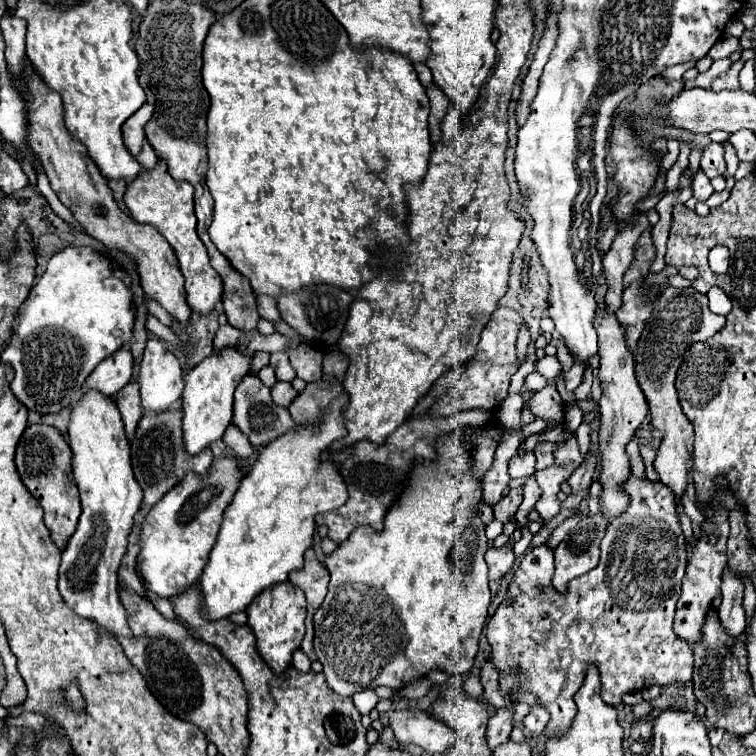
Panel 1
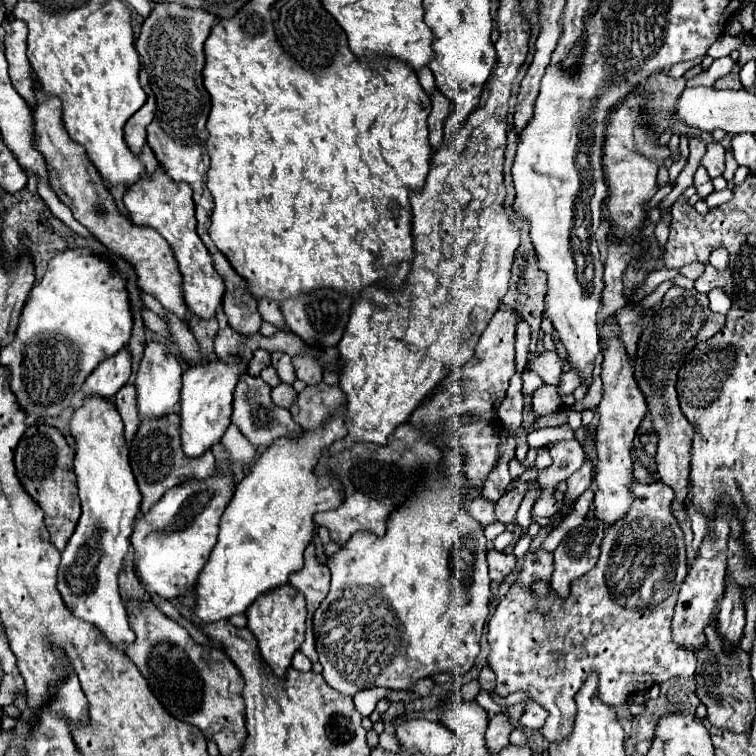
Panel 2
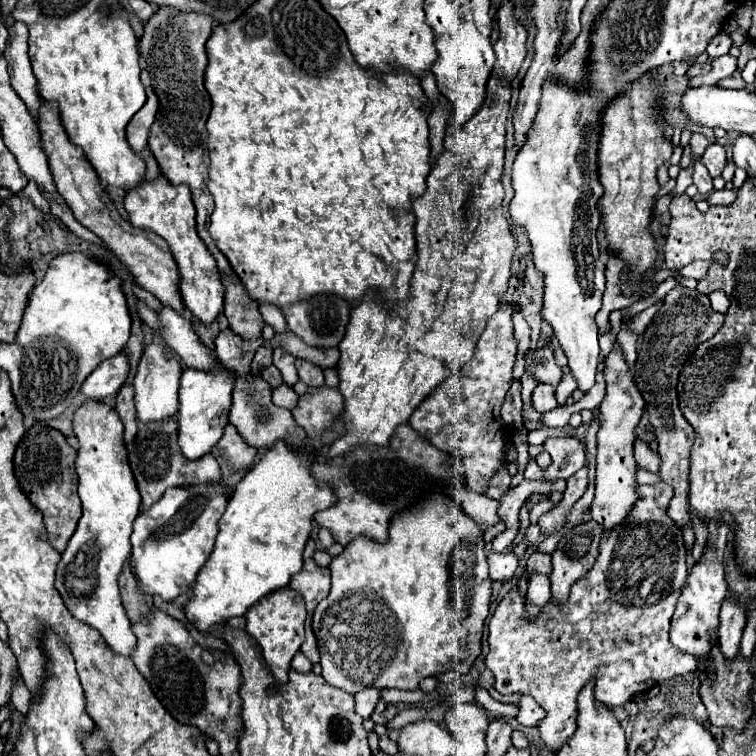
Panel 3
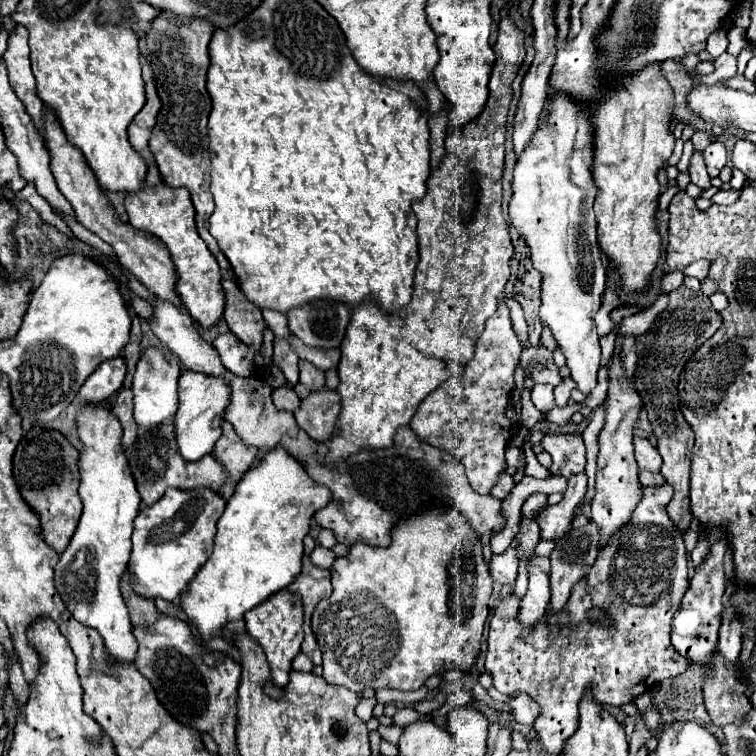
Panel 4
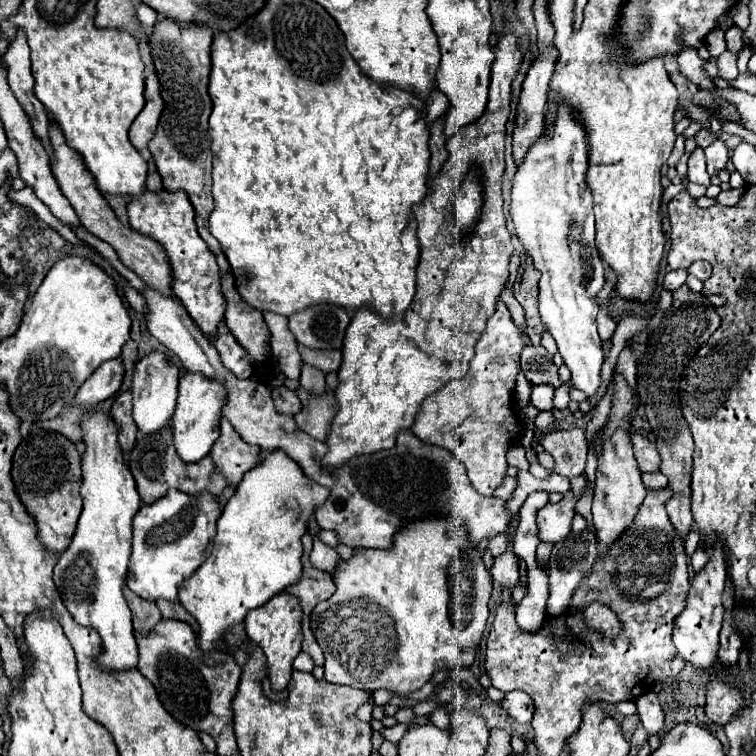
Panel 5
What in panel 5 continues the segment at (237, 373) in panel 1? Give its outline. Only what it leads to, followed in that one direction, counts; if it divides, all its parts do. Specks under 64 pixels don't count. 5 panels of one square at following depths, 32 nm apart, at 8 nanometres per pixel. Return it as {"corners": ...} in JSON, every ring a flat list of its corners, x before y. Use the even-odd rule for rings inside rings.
{"corners":[[186,372,186,376,180,378,178,406,172,418,172,432,176,452,184,462,202,460,218,440,218,420,222,418,222,404,226,404,226,388,222,388,222,384,218,384,216,380,194,372]]}

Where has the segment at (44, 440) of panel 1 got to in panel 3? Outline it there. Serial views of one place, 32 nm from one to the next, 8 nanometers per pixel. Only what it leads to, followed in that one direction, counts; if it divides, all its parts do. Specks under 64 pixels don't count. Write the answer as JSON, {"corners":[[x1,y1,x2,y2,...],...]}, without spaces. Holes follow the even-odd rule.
{"corners":[[34,424,20,440,14,454,16,478,24,484,24,494,32,500,32,504,42,510,44,526,48,530,48,542,62,552,76,530,78,518,82,514,80,498,78,498,78,476,74,470,76,450,66,442,66,438,48,426]]}

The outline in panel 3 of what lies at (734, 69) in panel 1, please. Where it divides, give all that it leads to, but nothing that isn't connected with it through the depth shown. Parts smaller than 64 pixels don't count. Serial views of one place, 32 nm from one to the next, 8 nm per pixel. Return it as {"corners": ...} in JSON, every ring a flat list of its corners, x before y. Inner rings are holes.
{"corners":[[736,70,732,76,728,76,728,78,720,80,716,86,720,86,720,88,734,88,734,90,746,88,746,84,744,84,744,80,742,80,742,76,740,76,740,72,738,72,738,70]]}

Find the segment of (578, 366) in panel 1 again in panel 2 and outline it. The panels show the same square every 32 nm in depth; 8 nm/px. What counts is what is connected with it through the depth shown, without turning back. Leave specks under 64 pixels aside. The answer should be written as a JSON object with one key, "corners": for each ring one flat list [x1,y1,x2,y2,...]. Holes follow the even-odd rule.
{"corners":[[572,368,570,372,562,374,562,380,560,380,560,388,558,388,558,392,560,392,560,396,570,394,570,392,572,392,572,390,576,390,580,384,582,384,580,372,578,372,576,368]]}

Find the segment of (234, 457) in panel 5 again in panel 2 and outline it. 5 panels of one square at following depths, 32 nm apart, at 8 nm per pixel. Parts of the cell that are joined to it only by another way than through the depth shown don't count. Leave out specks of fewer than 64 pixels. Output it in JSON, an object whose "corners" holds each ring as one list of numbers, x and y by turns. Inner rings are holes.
{"corners":[[228,426,228,430,224,432,222,440,224,448,228,450,228,458,232,464,240,464,240,466,248,466,256,454,256,448,246,440,246,436,242,436,242,432,238,432,238,428]]}

